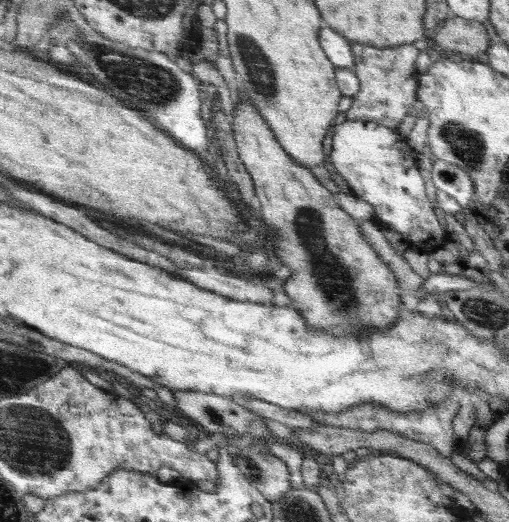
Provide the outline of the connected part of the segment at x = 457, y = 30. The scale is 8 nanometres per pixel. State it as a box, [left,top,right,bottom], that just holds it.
[433,16,490,59]

